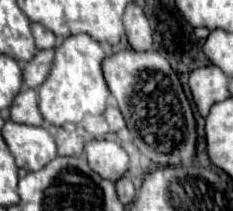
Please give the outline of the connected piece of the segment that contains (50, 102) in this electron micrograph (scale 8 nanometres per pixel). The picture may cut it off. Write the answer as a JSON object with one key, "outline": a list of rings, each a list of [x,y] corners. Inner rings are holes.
{"outline":[[[70,35],[58,47],[54,47],[54,59],[46,81],[38,89],[38,107],[44,121],[58,127],[66,123],[80,123],[84,115],[102,115],[110,97],[106,81],[102,77],[104,47],[90,35]]]}

